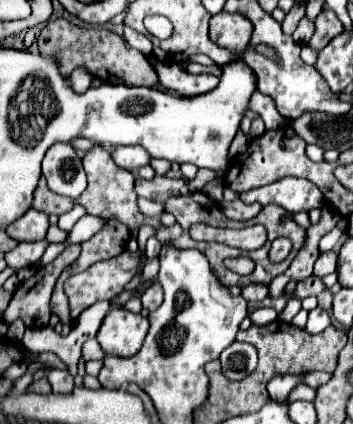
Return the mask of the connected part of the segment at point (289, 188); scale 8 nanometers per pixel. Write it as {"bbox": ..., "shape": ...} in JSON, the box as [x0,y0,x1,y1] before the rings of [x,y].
{"bbox":[241,176,325,212],"shape":[[[293,176],[249,190],[241,194],[241,200],[245,204],[259,202],[261,206],[277,204],[289,212],[309,212],[311,208],[321,208],[325,204],[323,194],[315,184]]]}

